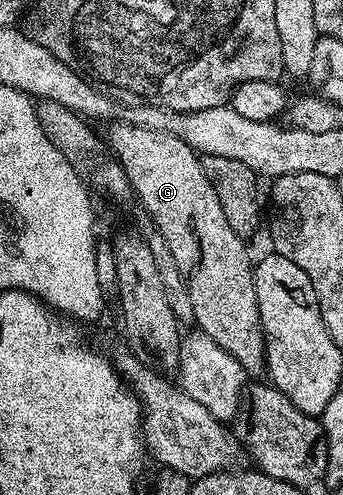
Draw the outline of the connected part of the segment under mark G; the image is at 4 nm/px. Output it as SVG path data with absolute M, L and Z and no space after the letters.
M126 121L112 127L115 128L111 131L111 137L109 136L110 149L124 167L134 196L143 201L143 209L154 220L169 249L173 249L173 257L177 257L177 265L187 279L189 301L193 301L195 314L194 326L213 337L213 341L217 341L217 345L221 345L225 353L229 353L242 365L248 376L262 376L267 365L267 354L257 309L253 258L247 252L248 244L237 233L233 233L229 221L225 221L221 201L217 201L217 193L209 177L205 177L202 158L188 143L181 141L181 137L169 130Z

